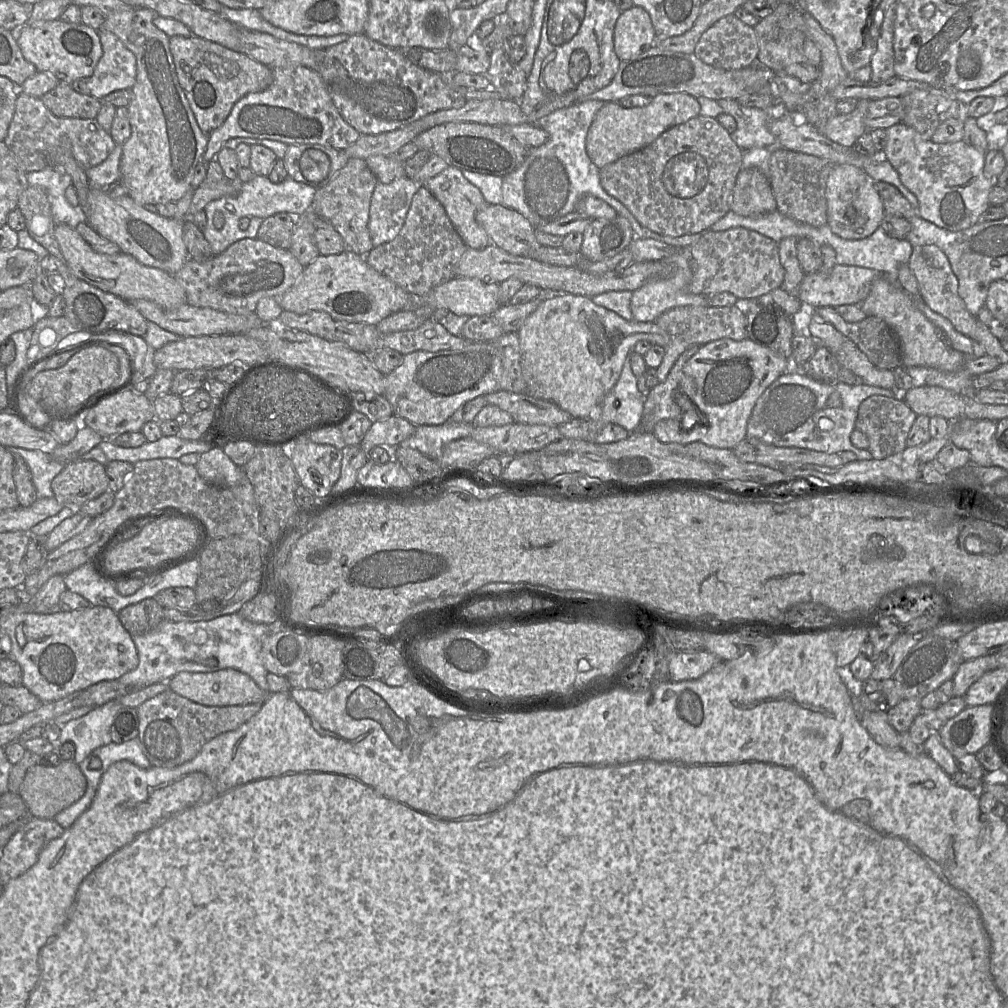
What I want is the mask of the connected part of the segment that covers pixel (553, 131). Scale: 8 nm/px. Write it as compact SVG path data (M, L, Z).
M601 100L576 102L542 118L538 126L548 133L548 140L543 145L530 149L524 162L503 178L501 205L520 213L536 228L574 212L582 196L592 195L605 201L618 215L626 218L631 224L635 237L653 239L680 249L689 249L704 232L679 237L657 234L642 226L620 201L610 196L601 186L600 169L592 163L586 152L586 137L596 113L604 104L605 102Z

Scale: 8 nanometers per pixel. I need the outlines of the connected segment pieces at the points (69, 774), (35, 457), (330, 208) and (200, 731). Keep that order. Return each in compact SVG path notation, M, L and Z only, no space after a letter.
M63 760L56 766L34 765L24 776L19 795L28 808L28 816L42 819L54 817L75 804L85 793L87 782L79 764L74 760Z
M10 447L9 451L14 457L21 458L29 468L37 498L54 497L52 480L62 471L66 463L59 462L39 450Z
M352 158L328 184L317 188L310 209L335 228L343 238L345 249L364 257L374 248L368 224L371 198L376 185L377 179L366 161Z
M168 689L138 706L140 747L151 767L170 768L182 765L197 756L202 747L214 737L237 729L257 714L263 704L253 703L234 706L205 706Z

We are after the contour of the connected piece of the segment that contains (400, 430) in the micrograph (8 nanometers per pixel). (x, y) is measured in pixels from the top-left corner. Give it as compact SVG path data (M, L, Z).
M391 415L385 420L372 423L359 446L369 459L369 453L374 447L381 445L393 450L409 438L415 429L416 426L406 419Z

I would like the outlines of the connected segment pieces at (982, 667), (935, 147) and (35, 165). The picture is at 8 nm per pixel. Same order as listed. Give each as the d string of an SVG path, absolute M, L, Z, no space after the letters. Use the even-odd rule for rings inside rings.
M995 654L962 662L952 678L954 696L964 697L974 682L984 673L996 668L998 667Z
M900 122L886 129L887 141L882 151L883 156L897 171L902 184L911 191L918 200L917 214L936 226L949 231L967 229L981 220L982 214L989 205L989 193L995 180L984 174L985 153L966 144L963 140L954 143L934 143L924 140L913 128Z
M19 92L15 112L4 140L21 166L29 171L39 171L59 164L59 149L71 150L73 157L85 170L101 164L115 149L116 143L110 133L94 119L65 118L54 115L40 98Z

